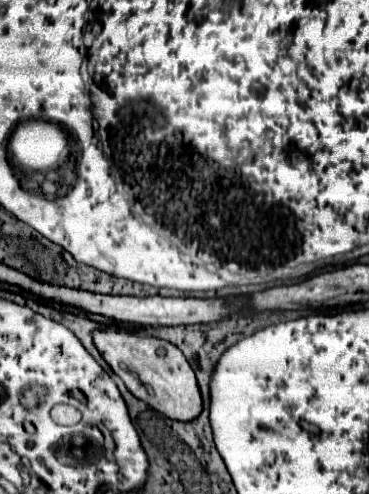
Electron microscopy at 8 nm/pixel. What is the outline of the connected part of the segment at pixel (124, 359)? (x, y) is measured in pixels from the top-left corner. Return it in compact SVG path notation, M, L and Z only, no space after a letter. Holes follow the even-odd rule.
M98 330L94 332L94 346L110 364L114 374L120 376L126 388L156 412L180 422L196 420L202 412L202 394L196 376L184 354L174 344L154 336L128 334L120 330ZM148 388L152 388L152 394Z

